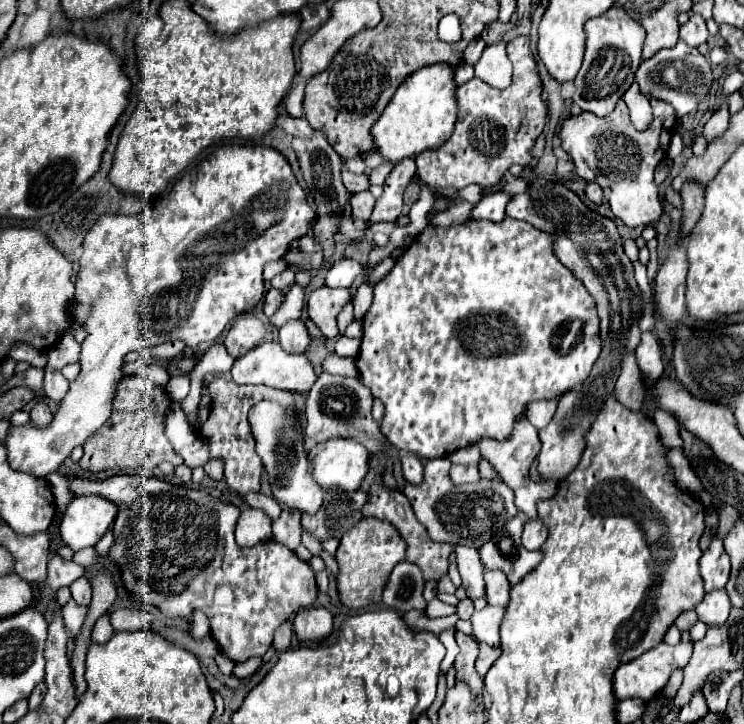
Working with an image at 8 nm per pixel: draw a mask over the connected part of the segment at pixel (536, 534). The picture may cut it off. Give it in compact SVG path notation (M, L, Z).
M536 519L536 521L526 521L524 531L522 531L520 547L522 547L522 549L528 549L528 551L536 551L536 549L540 549L540 547L544 545L546 535L548 535L548 531L546 531L546 527L542 525L540 519Z

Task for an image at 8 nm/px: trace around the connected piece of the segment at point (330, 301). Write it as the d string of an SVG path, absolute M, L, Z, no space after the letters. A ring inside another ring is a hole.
M320 287L314 289L308 299L308 315L318 325L324 337L334 339L336 337L336 315L342 311L342 307L348 303L350 291L348 289L330 289Z

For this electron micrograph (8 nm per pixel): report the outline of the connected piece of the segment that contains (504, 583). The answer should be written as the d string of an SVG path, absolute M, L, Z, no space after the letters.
M484 571L484 579L486 579L486 599L488 605L498 605L498 607L506 607L510 601L510 583L506 579L506 575L502 571Z

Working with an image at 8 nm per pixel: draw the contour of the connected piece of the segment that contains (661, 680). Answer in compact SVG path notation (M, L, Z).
M660 643L654 649L650 649L648 653L644 653L642 657L620 665L614 673L614 693L616 693L616 697L618 699L650 701L658 691L662 691L666 687L670 675L676 669L682 669L688 663L690 655L692 655L692 643L680 643L680 645Z

